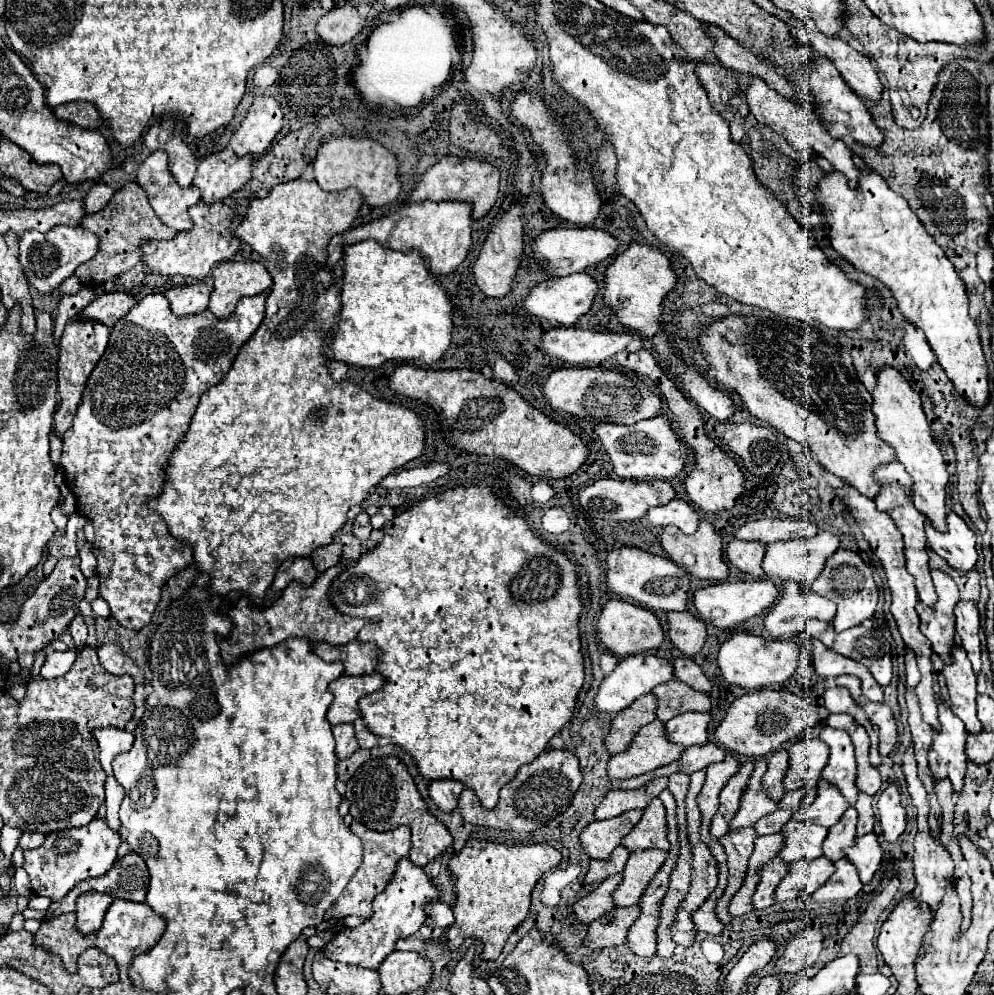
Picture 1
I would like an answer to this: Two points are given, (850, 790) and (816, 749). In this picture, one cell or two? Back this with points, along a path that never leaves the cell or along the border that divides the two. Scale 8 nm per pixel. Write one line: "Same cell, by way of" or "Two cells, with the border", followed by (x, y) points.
Two cells, with the border (818, 735), (830, 748), (830, 756), (827, 765), (823, 768), (821, 778)

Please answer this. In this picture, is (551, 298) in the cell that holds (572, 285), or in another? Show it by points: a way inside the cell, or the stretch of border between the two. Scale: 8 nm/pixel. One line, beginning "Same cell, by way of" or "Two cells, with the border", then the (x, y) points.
Same cell, by way of (561, 291)

